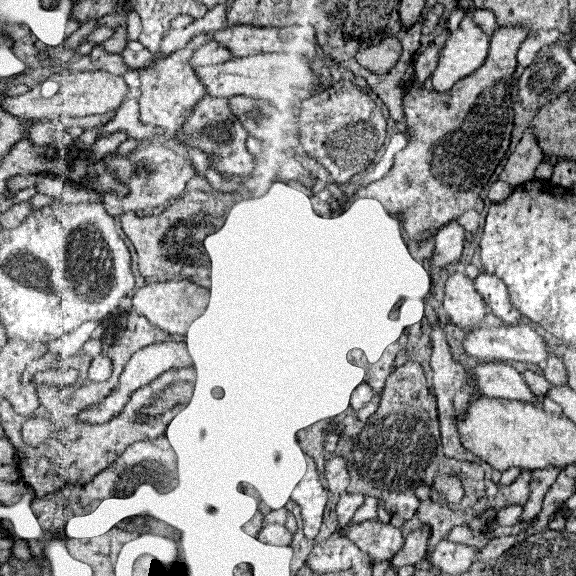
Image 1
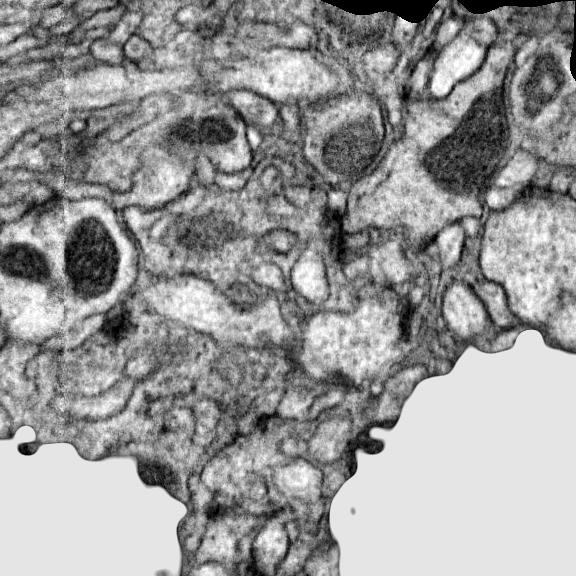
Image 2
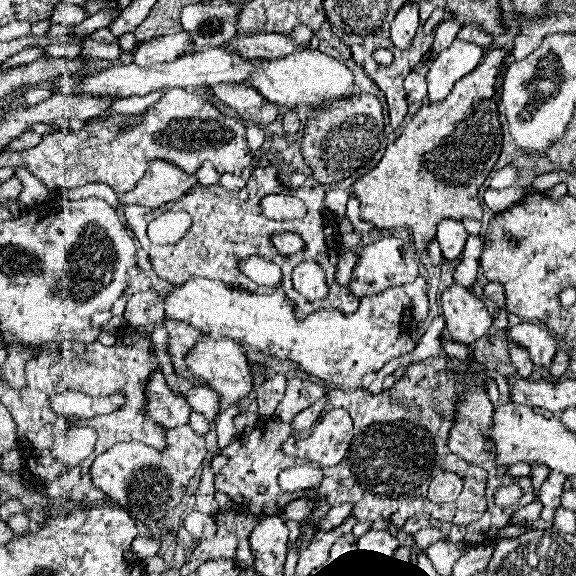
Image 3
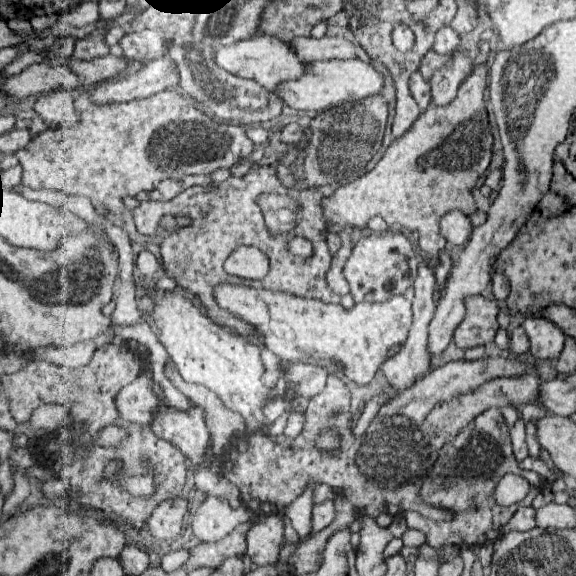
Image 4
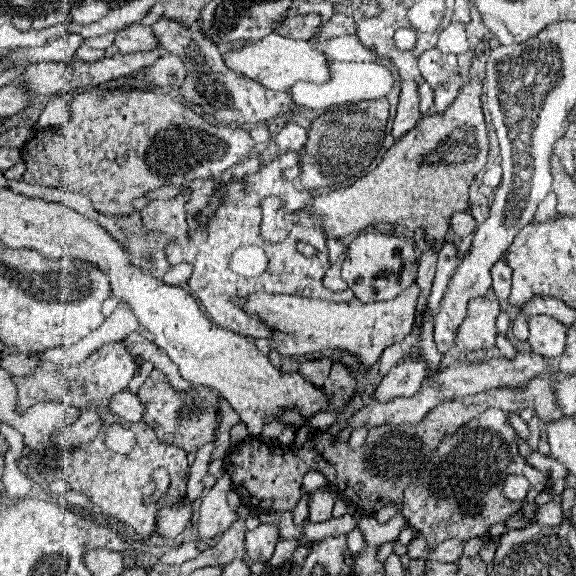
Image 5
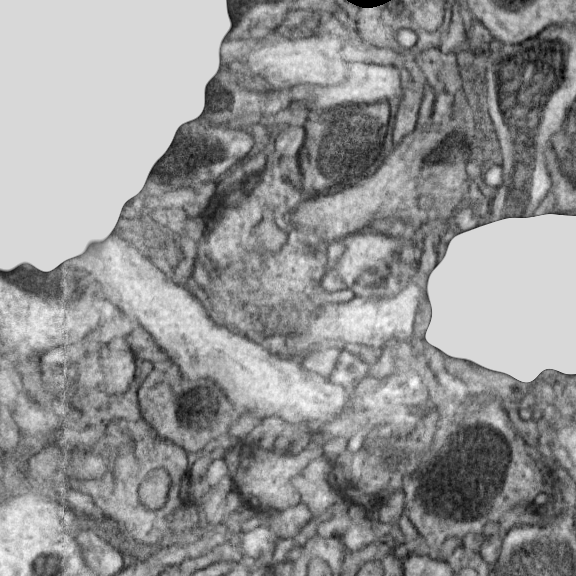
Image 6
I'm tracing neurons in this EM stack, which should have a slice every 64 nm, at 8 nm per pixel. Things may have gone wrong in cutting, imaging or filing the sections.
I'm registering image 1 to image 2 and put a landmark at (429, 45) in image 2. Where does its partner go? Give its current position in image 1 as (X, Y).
(431, 39)

